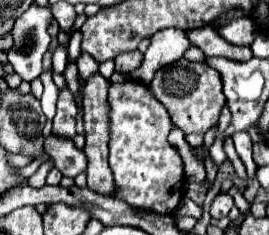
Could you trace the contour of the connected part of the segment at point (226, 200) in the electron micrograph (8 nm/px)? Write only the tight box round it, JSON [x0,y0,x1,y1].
[210,195,234,219]

